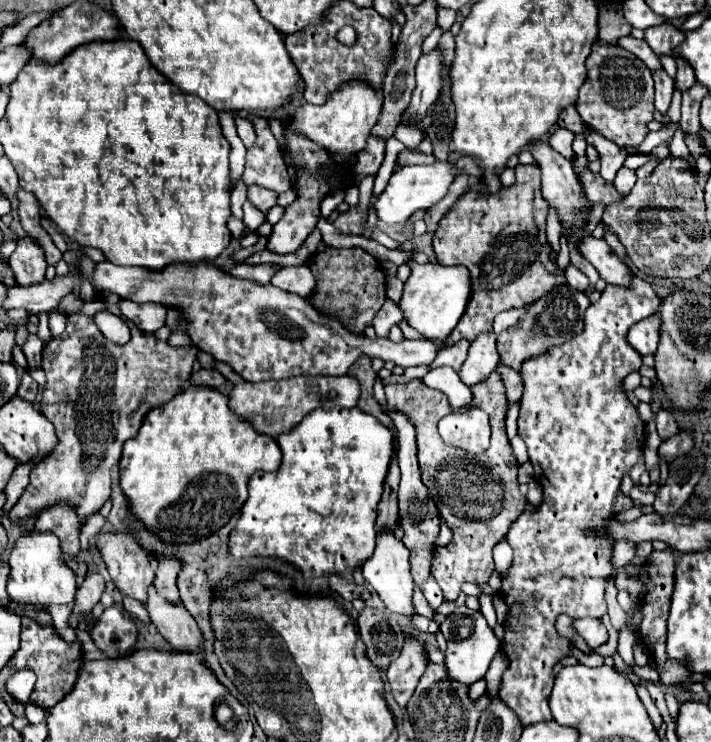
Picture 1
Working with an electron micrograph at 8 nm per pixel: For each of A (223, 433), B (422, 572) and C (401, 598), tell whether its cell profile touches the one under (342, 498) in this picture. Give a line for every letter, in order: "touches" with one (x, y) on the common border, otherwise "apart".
A: touches (263, 471)
B: touches (395, 439)
C: touches (373, 549)

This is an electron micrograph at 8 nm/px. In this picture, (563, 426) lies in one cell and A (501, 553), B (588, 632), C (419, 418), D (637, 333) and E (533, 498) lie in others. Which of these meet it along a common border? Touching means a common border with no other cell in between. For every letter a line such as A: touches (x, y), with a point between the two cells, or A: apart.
A: touches (512, 555)
B: touches (587, 616)
C: touches (511, 524)
D: touches (629, 331)
E: touches (541, 490)

